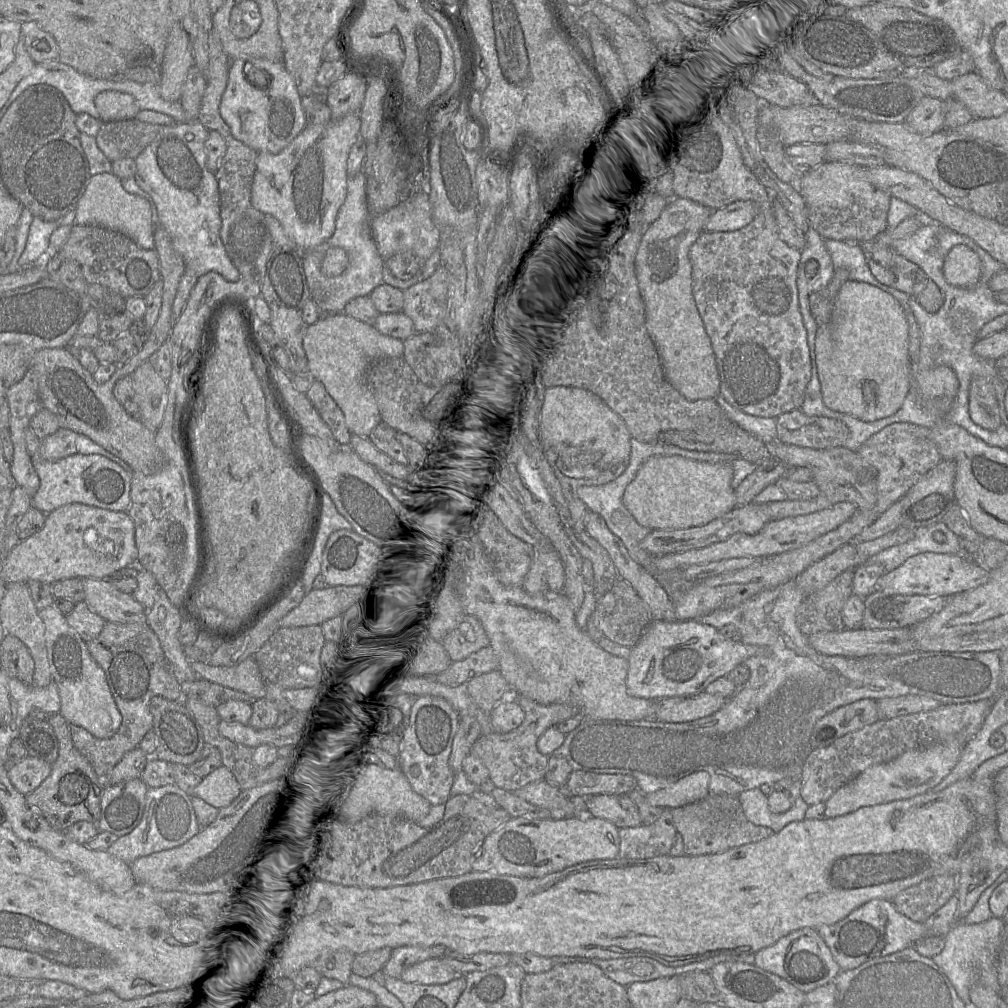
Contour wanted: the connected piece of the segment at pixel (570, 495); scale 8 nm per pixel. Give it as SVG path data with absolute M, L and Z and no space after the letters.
M577 387L539 390L533 416L535 442L538 443L539 454L550 465L559 481L562 496L569 510L571 532L585 531L583 516L587 511L584 503L575 496L580 486L597 486L607 484L616 479L626 468L631 439L623 420L613 412L598 396Z

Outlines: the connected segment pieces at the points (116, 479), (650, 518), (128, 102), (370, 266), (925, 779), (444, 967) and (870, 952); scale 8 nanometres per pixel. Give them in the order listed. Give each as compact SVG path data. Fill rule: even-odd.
M28 427L25 443L33 467L39 477L39 488L31 497L31 507L45 514L67 504L81 503L112 511L126 511L131 505L132 473L99 454L75 453L65 458L47 461L39 456L41 440Z
M680 456L653 457L639 467L624 490L621 503L638 524L649 530L679 530L703 526L737 506L731 487L732 478L733 469L726 463L698 462Z
M102 91L94 99L101 122L131 120L140 111L132 95L118 91Z
M359 172L353 177L348 177L346 198L338 210L333 235L313 249L300 250L312 300L325 315L343 312L350 300L359 296L370 296L377 286L383 284L384 260L377 251L370 222L365 175ZM331 247L343 248L349 259L346 270L336 277L325 276L320 269L321 261Z
M935 743L925 748L907 750L889 762L868 767L825 802L825 818L834 818L861 807L909 799L926 793L951 772L963 748L964 745L960 743Z
M440 958L424 960L406 968L400 980L418 984L446 984L456 978L456 972Z
M873 899L853 910L842 920L815 928L829 947L841 971L854 969L873 958L887 956L914 946L926 937L923 923L912 921L899 912L891 900Z

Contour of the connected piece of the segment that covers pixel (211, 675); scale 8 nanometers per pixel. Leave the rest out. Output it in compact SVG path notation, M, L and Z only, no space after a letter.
M251 656L237 665L231 667L212 666L202 661L191 661L191 668L198 674L199 678L220 684L222 686L242 691L248 694L251 700L265 697L265 685L258 664L254 656Z

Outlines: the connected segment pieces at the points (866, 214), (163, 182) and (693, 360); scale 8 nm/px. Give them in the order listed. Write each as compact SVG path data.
M824 160L797 180L797 191L805 201L810 226L823 239L870 242L887 229L891 196L871 184L867 178L867 168Z
M197 121L164 126L157 137L135 159L134 179L138 186L153 199L158 221L169 234L174 250L181 256L185 271L199 278L208 272L216 272L229 282L239 279L239 271L227 255L220 237L220 195L215 175L206 167L205 141L209 131Z
M667 197L661 210L638 226L633 243L633 265L644 305L645 329L653 342L668 384L689 401L714 400L719 378L710 340L692 296L689 249L712 210L680 197Z

